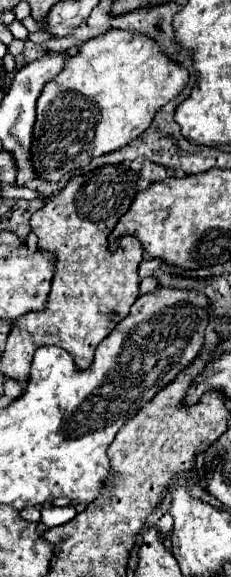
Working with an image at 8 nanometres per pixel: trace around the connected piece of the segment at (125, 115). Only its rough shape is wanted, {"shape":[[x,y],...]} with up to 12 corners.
{"shape":[[108,31],[38,97],[30,159],[58,183],[140,137],[188,83]]}

